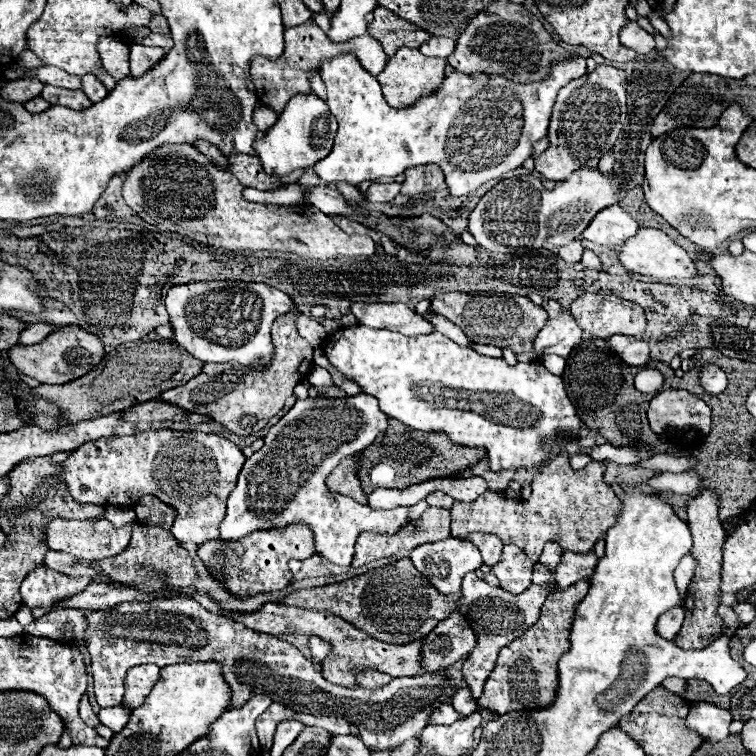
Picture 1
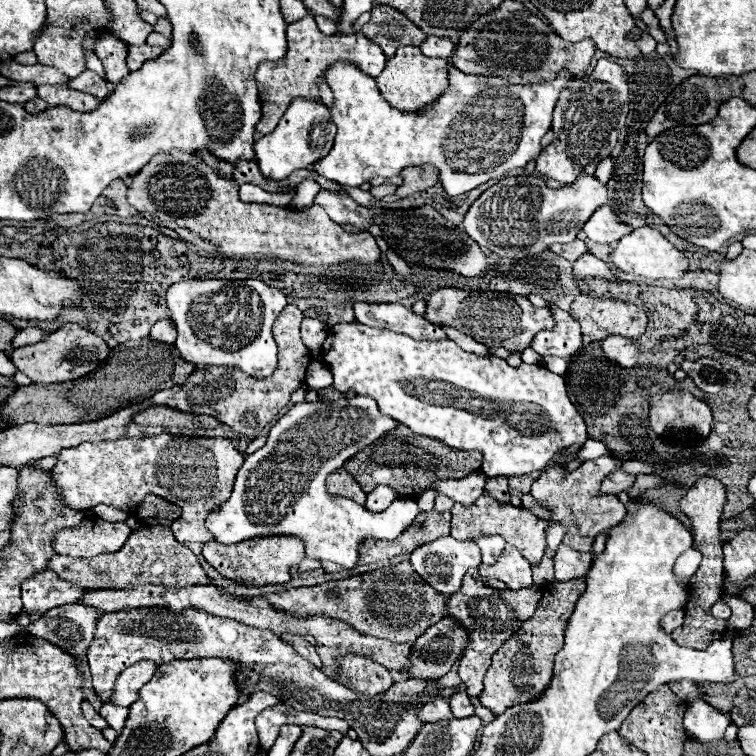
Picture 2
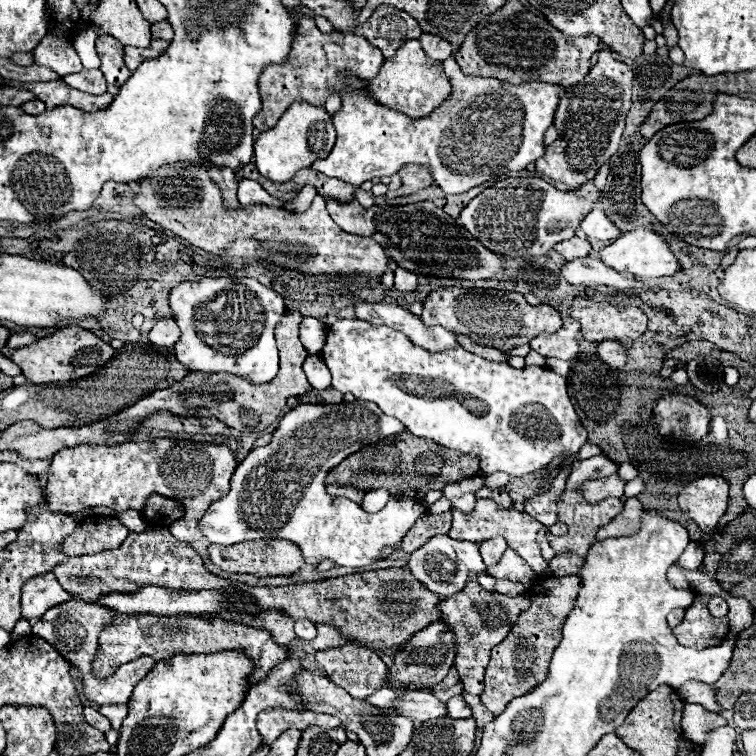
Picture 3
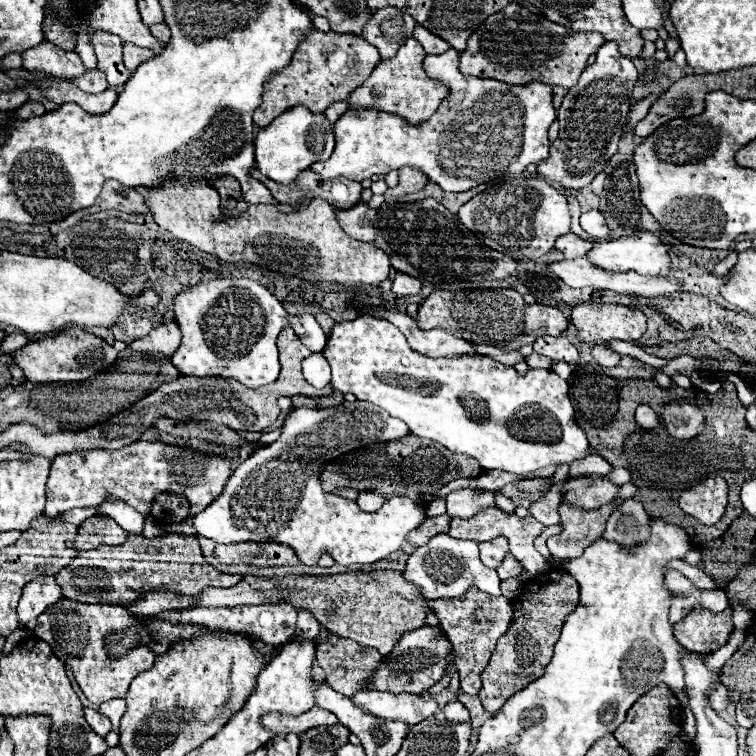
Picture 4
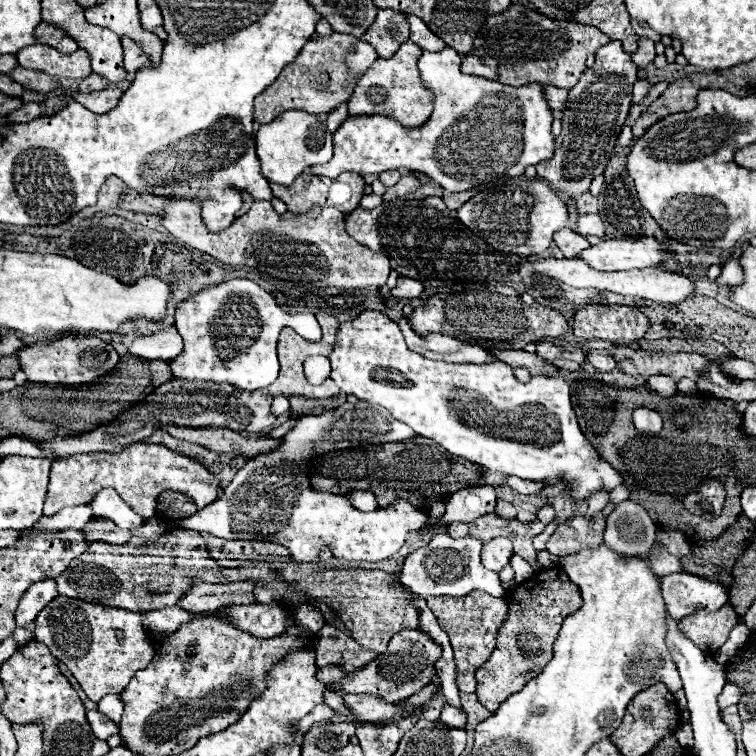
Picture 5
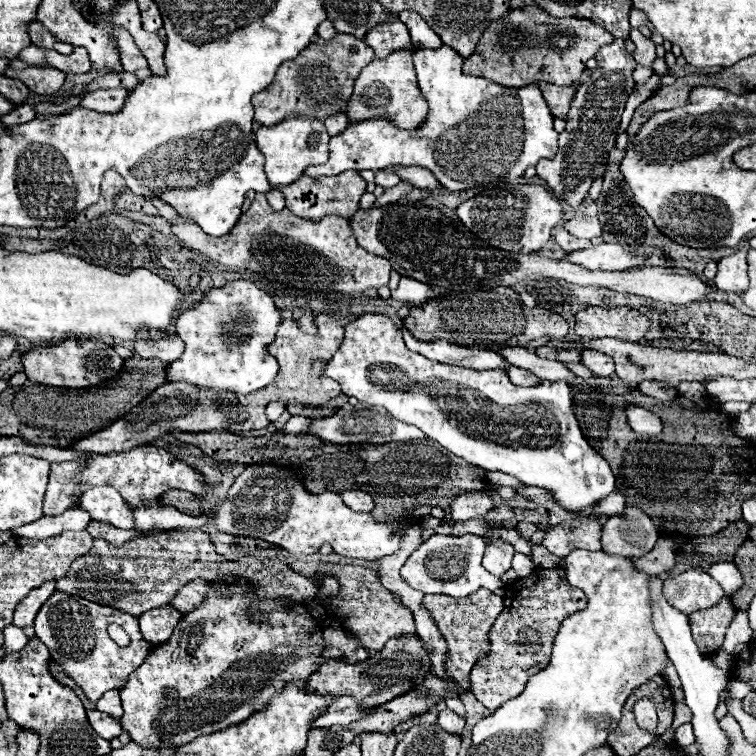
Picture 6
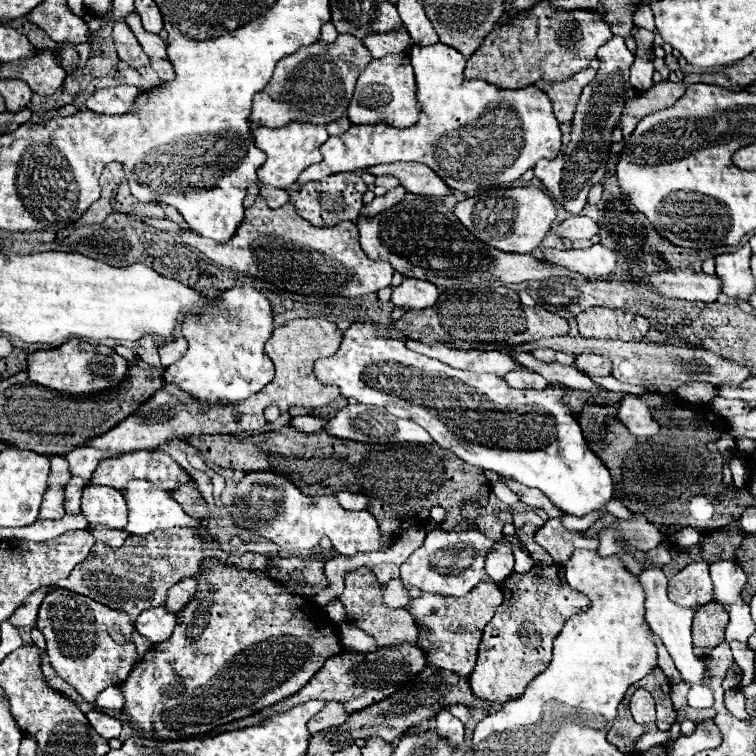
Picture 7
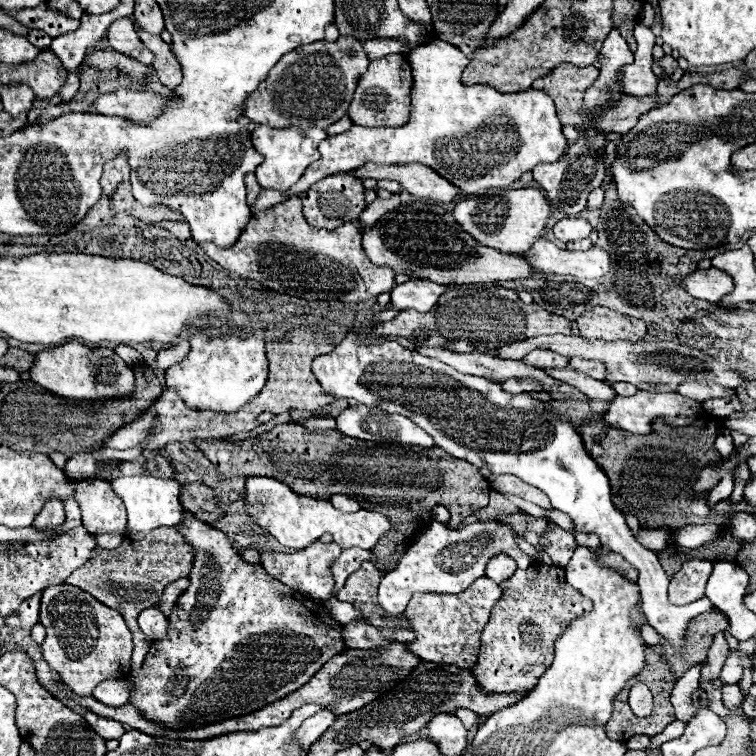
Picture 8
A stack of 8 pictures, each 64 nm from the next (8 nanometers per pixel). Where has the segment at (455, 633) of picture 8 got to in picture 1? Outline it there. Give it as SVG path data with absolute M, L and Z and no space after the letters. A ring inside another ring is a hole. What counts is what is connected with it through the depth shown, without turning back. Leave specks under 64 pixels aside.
M476 574L464 576L462 590L460 590L462 596L458 600L456 612L464 614L464 618L468 620L470 628L476 634L476 646L468 654L466 662L462 664L464 680L466 680L474 698L478 698L482 694L484 682L494 668L494 660L496 660L500 648L510 644L510 640L516 640L518 636L522 636L524 628L530 628L530 624L536 624L536 620L540 616L542 602L552 592L552 588L554 588L554 580L544 584L544 586L530 586L522 594L506 594L502 590L496 590L496 586L490 586L484 580L476 578Z

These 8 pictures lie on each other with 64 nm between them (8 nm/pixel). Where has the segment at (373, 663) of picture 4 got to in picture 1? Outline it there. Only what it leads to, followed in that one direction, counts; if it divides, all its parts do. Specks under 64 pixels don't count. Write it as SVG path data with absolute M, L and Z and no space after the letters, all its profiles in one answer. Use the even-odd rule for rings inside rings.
M364 668L364 672L358 672L358 676L356 676L356 686L376 690L380 686L390 684L390 680L392 678L388 674L384 674L384 672L378 672L378 670L372 670L372 668Z

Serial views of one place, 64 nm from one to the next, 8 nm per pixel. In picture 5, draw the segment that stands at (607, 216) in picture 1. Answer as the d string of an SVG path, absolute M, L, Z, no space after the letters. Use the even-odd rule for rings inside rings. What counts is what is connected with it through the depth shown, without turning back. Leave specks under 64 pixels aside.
M586 214L586 216L580 216L578 222L576 222L576 232L584 238L588 236L603 237L605 234L604 222L600 219L598 214Z

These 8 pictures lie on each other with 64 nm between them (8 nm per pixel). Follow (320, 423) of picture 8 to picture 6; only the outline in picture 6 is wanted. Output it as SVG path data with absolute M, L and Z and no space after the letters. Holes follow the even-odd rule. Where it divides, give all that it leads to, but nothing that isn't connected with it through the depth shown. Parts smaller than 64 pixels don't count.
M292 416L280 432L284 432L284 434L302 434L302 432L306 432L310 428L310 422L312 422L312 418Z

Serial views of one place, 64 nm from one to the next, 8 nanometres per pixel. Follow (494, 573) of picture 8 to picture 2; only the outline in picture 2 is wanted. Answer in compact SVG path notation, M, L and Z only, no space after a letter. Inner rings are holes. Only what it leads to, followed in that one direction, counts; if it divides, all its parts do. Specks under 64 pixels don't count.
M484 536L484 538L478 538L476 544L482 550L482 562L490 564L490 566L498 560L498 556L502 554L502 550L506 546L502 536Z

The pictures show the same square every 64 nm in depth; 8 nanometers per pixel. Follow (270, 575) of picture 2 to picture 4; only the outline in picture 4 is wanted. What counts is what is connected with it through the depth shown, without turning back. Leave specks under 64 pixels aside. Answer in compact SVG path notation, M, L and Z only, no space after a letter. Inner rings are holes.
M218 544L214 556L222 564L256 564L256 566L296 566L300 560L286 544Z

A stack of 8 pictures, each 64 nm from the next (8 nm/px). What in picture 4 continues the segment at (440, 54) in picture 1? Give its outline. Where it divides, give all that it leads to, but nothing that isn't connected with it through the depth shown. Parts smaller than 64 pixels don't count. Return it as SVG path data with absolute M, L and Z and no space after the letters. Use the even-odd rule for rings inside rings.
M416 24L414 26L414 32L412 32L412 38L418 40L422 44L422 48L426 50L426 54L442 54L450 48L450 44L438 36L434 36L432 32L428 32L422 24Z

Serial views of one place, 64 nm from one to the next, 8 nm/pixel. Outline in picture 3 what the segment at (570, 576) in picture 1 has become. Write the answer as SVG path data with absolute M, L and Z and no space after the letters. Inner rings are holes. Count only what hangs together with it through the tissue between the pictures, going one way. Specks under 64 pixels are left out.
M560 554L560 556L554 556L550 560L550 570L554 576L570 576L570 574L578 574L580 564L582 564L580 556Z

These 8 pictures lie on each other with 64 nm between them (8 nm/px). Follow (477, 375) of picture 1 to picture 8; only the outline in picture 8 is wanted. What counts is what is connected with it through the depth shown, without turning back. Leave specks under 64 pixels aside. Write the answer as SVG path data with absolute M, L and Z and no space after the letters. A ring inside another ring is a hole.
M350 332L328 356L320 356L312 362L312 370L326 394L332 394L334 398L354 398L356 402L362 402L366 406L378 406L390 414L402 414L410 418L414 424L418 424L422 430L426 430L438 448L442 448L446 454L466 460L478 468L488 468L492 474L514 474L520 476L524 482L540 488L544 494L548 494L552 506L556 510L562 510L570 516L576 532L596 534L600 538L600 544L606 546L610 552L622 554L638 572L638 588L640 588L640 606L644 614L648 616L648 624L658 630L658 634L666 636L670 644L680 646L682 636L686 634L688 620L702 614L716 610L716 606L704 596L688 606L672 606L668 602L668 576L664 568L658 562L658 556L652 550L646 550L638 540L632 536L626 518L614 508L610 500L610 484L606 474L602 474L602 468L586 454L582 448L580 434L572 428L568 420L562 416L546 416L548 402L540 402L530 398L526 392L522 394L506 394L500 384L490 382L486 378L460 374L454 368L434 360L426 358L422 354L416 354L398 342L392 340L380 340L370 342L362 340L362 334Z

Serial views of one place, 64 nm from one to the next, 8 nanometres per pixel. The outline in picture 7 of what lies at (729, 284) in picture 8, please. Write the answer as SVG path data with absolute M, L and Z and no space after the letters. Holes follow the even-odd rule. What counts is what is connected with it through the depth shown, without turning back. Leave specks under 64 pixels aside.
M668 270L668 272L654 272L644 280L644 284L652 284L658 294L670 298L684 298L684 300L702 300L702 302L716 302L718 294L722 292L722 280L716 274L692 272L692 270Z

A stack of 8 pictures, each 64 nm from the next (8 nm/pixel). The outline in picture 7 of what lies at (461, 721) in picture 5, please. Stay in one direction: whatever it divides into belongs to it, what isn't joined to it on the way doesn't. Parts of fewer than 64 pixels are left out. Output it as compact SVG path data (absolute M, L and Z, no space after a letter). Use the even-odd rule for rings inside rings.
M442 710L436 714L434 732L454 748L458 748L464 742L464 724L458 718L454 718L448 710Z

